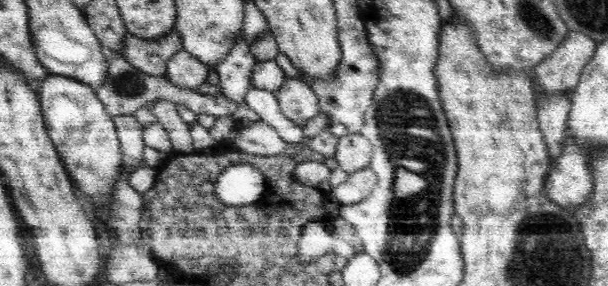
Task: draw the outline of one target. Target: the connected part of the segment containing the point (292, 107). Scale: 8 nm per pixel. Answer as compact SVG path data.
M288 73L286 77L284 86L274 94L284 116L303 126L304 122L313 119L321 111L320 102L308 82L298 76L290 77Z

